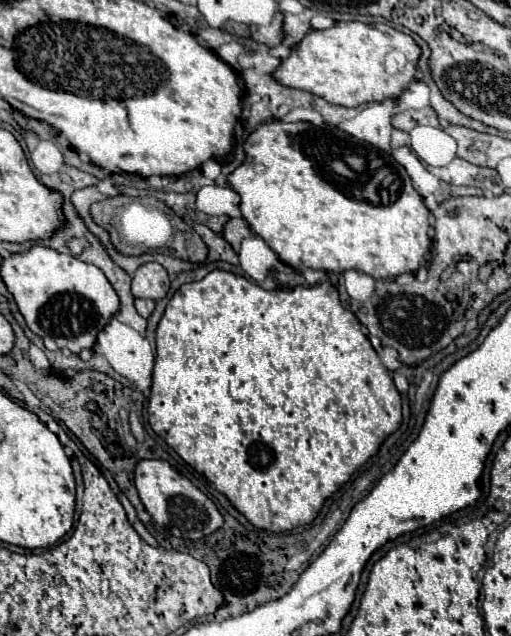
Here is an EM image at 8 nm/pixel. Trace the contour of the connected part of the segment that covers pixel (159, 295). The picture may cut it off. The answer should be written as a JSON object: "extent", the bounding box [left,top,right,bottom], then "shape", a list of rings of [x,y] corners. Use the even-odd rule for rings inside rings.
{"extent":[132,263,170,299],"shape":[[[160,263],[140,265],[132,275],[132,293],[142,299],[164,299],[170,291],[170,277]]]}

